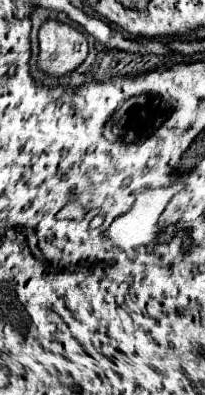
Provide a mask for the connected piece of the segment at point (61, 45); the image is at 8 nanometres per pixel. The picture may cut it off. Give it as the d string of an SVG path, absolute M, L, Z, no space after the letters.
M49 18L39 28L39 68L53 76L73 72L87 58L87 36L67 22Z

